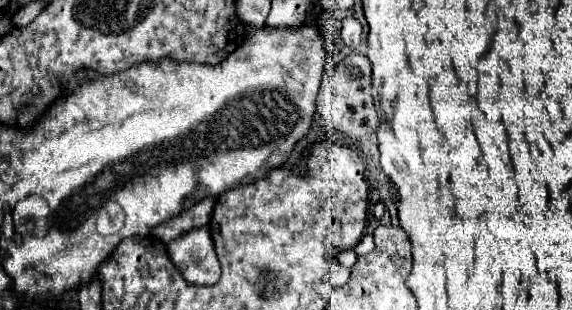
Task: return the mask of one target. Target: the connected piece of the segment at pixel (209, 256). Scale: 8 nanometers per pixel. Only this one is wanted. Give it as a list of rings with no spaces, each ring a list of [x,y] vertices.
[[[208,226],[190,230],[168,244],[168,256],[186,282],[212,286],[220,280],[220,262],[214,252]]]

